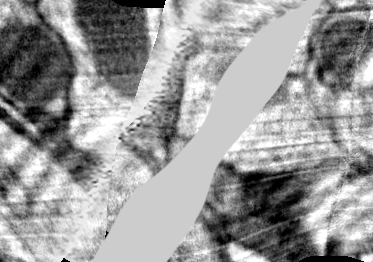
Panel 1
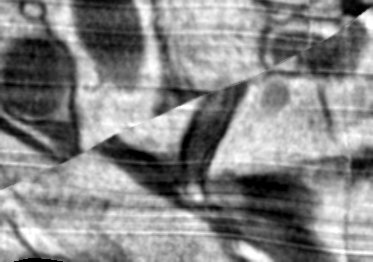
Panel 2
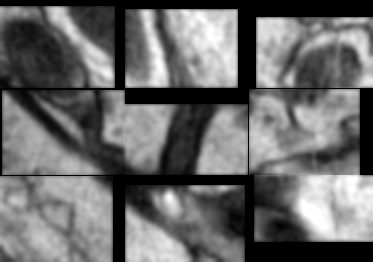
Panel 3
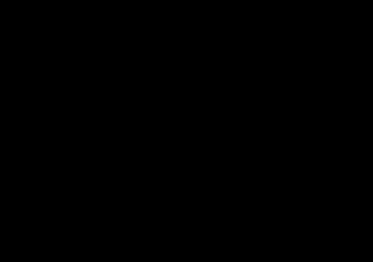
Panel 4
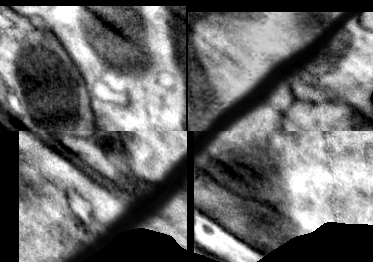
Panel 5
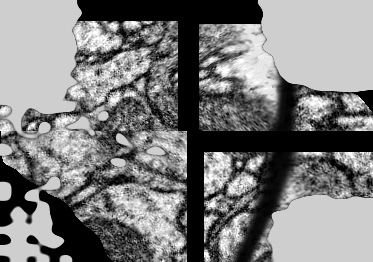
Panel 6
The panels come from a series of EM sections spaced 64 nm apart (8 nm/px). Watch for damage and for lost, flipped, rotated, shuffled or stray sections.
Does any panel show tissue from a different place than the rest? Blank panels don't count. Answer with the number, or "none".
6

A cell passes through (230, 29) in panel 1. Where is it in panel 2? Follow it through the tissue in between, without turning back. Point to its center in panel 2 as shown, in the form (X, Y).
(208, 26)

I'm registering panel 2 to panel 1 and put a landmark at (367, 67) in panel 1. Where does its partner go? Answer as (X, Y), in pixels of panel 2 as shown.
(358, 56)

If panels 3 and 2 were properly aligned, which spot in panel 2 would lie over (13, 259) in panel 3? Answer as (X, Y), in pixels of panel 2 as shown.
(37, 253)

